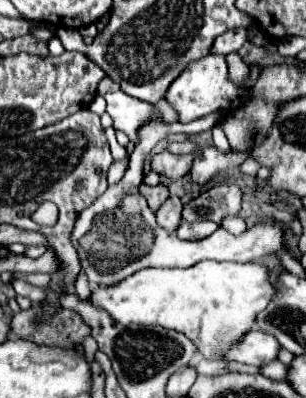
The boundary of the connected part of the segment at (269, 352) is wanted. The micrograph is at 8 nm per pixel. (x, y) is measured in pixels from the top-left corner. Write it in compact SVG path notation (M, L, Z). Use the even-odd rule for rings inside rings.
M251 330L235 346L231 346L227 354L223 354L223 360L263 366L277 358L277 350L279 342L271 334L265 334L261 330Z

